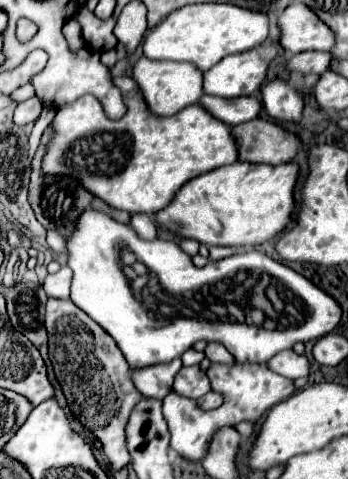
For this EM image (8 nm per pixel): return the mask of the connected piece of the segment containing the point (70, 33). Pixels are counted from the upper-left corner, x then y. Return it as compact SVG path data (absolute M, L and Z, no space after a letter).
M71 18L65 26L63 26L63 34L65 34L65 40L69 42L71 50L79 50L79 46L83 46L83 38L81 38L81 26L75 18Z

